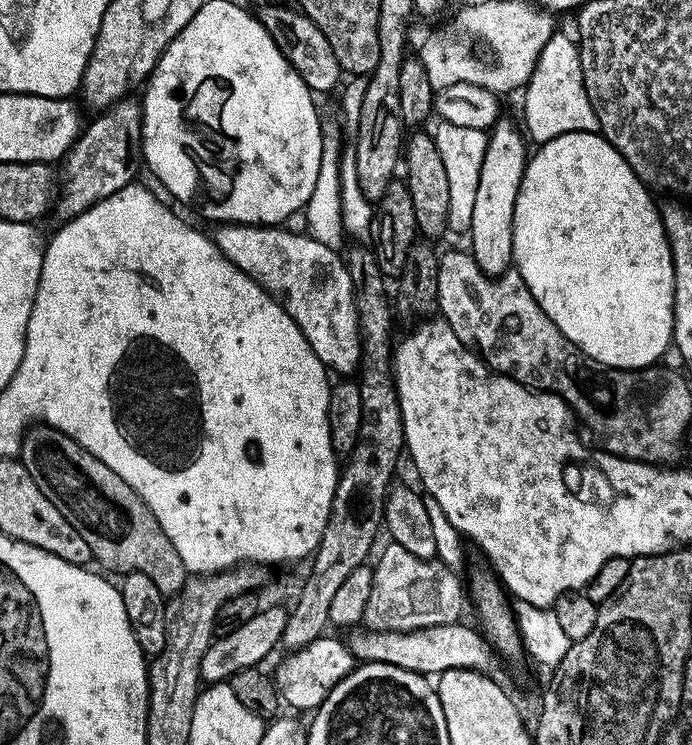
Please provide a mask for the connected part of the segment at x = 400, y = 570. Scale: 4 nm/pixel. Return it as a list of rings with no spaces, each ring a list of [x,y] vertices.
[[[391,542],[385,544],[384,553],[375,557],[376,564],[372,568],[372,589],[366,602],[363,627],[374,632],[413,632],[426,626],[457,623],[463,617],[460,615],[464,612],[464,598],[466,602],[466,588],[463,583],[460,585],[457,573],[439,559],[414,558],[414,554],[402,550],[402,546]]]

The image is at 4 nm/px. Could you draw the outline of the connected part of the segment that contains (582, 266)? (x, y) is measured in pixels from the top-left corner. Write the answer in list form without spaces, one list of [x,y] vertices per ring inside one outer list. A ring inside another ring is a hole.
[[[574,132],[562,134],[552,141],[541,143],[528,157],[522,182],[518,186],[518,198],[514,202],[514,222],[512,223],[512,258],[515,271],[526,282],[530,294],[542,306],[542,310],[592,360],[597,360],[606,368],[650,368],[673,343],[672,323],[674,322],[674,262],[668,235],[664,229],[664,217],[661,209],[652,201],[653,193],[647,184],[641,182],[638,174],[618,154],[618,150],[597,132]]]

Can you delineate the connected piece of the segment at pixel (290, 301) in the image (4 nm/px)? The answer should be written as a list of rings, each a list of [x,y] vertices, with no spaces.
[[[221,223],[214,239],[218,250],[234,266],[238,266],[252,280],[257,280],[266,291],[277,298],[282,297],[282,305],[294,318],[302,330],[306,342],[314,350],[325,368],[336,374],[352,374],[360,367],[360,327],[354,302],[352,279],[345,257],[337,249],[322,246],[314,237],[307,234],[299,236],[296,232],[287,232],[284,226],[257,226],[254,224]]]

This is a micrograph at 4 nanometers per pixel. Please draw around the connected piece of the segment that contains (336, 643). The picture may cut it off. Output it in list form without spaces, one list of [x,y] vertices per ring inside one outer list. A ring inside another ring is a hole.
[[[332,634],[322,635],[297,652],[288,652],[285,657],[274,671],[274,679],[281,701],[292,708],[319,708],[330,690],[334,690],[342,678],[349,676],[354,667],[354,657],[347,643],[343,639],[335,640]]]

